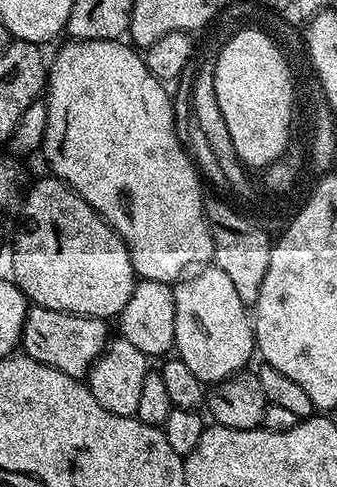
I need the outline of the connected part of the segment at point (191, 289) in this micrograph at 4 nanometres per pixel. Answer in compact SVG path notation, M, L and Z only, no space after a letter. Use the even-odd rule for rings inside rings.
M210 264L183 277L174 286L174 299L174 350L177 357L184 364L188 364L188 369L202 383L217 384L249 367L246 365L249 364L250 357L255 357L256 354L252 314L248 303L240 300L236 287L232 285L232 279L220 267Z

